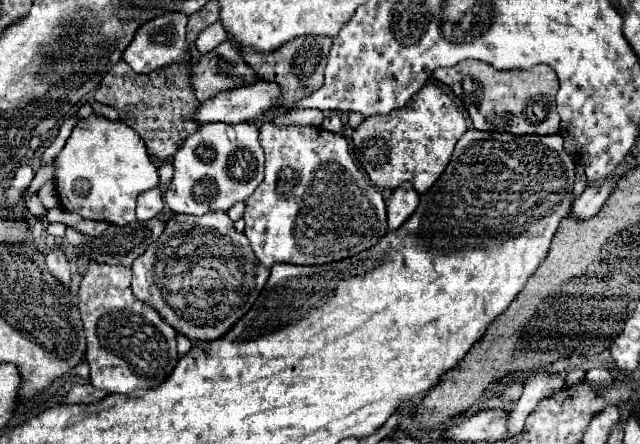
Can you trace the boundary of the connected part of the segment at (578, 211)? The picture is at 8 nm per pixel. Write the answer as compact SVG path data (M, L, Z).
M604 182L602 186L588 186L580 198L574 200L572 204L572 216L576 220L588 220L594 214L598 214L598 210L602 208L602 204L606 202L606 198L612 194L614 184L612 182Z

